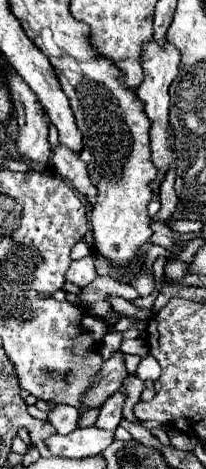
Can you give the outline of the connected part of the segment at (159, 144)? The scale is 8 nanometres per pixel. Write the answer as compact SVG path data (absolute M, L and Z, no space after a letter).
M148 39L142 45L142 57L140 57L142 69L144 69L144 81L142 85L136 89L138 99L144 103L144 113L146 117L152 121L152 129L150 129L150 149L152 149L152 161L158 167L158 179L152 183L154 193L158 195L158 185L164 179L164 173L170 165L170 149L166 147L166 123L168 123L168 107L170 107L170 97L168 97L168 87L174 81L174 77L178 75L178 63L180 63L180 51L166 41L164 45L158 45L156 39Z

